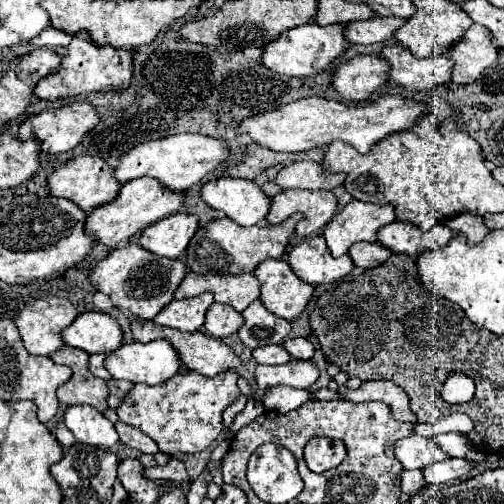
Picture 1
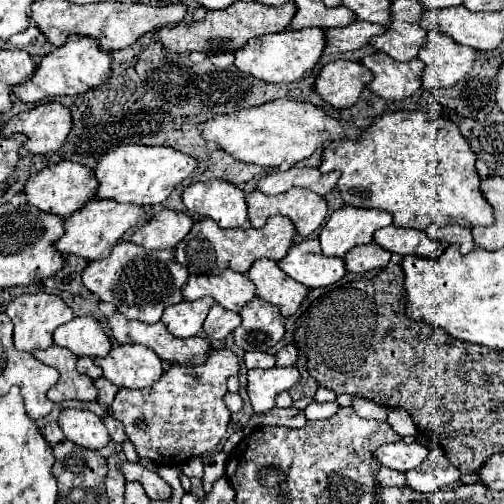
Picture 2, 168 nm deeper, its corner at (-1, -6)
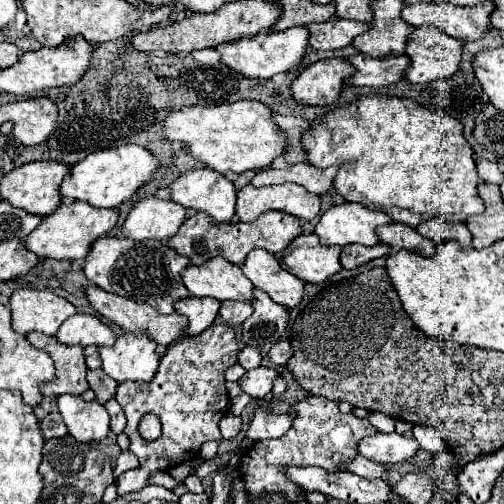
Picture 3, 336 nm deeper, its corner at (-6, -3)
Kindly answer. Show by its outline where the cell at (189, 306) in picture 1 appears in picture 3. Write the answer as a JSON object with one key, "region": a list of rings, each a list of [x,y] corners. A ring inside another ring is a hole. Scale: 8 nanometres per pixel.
{"region":[[[187,297],[187,299],[179,299],[175,301],[175,311],[179,311],[181,315],[187,317],[187,327],[185,333],[187,335],[197,335],[201,331],[205,331],[217,317],[219,311],[219,301],[213,297]]]}

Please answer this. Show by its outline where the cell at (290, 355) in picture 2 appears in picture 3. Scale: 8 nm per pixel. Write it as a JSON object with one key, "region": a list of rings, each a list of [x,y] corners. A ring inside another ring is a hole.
{"region":[[[279,341],[279,343],[275,343],[275,345],[269,349],[267,357],[269,357],[269,361],[271,361],[273,365],[283,367],[285,361],[289,361],[289,357],[291,357],[291,345],[289,345],[289,341]]]}

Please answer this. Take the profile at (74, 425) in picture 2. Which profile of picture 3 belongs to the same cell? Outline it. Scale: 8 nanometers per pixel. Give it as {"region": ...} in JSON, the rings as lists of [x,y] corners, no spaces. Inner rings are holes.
{"region":[[[59,395],[59,413],[63,415],[69,435],[81,443],[97,443],[109,433],[109,413],[99,401],[85,401],[81,395]]]}

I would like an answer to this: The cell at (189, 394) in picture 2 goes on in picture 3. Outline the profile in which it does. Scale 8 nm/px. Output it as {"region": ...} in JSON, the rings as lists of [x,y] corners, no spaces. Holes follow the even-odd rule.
{"region":[[[215,323],[209,329],[205,329],[199,335],[191,335],[191,337],[179,337],[175,339],[175,343],[171,343],[169,349],[165,349],[165,353],[161,355],[159,361],[159,369],[155,373],[155,377],[151,381],[123,381],[117,385],[117,393],[115,399],[119,401],[119,405],[123,407],[125,415],[127,415],[127,427],[125,433],[131,441],[129,451],[133,451],[133,455],[139,459],[139,467],[125,471],[123,475],[117,477],[117,485],[119,485],[119,495],[123,493],[131,493],[131,491],[139,491],[149,483],[149,477],[155,471],[167,471],[183,461],[195,459],[195,455],[199,453],[201,445],[205,441],[221,441],[221,433],[219,433],[219,421],[221,417],[229,411],[229,397],[227,397],[227,389],[225,389],[225,379],[223,379],[223,371],[231,365],[237,363],[237,341],[235,341],[235,333],[231,325],[225,323]],[[153,413],[159,417],[163,431],[155,441],[147,441],[143,437],[139,437],[139,423],[143,419],[143,415]]]}

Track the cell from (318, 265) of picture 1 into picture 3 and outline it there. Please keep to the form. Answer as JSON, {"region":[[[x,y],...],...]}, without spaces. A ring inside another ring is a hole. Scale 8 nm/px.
{"region":[[[315,233],[295,237],[281,253],[283,267],[305,283],[321,283],[341,271],[341,247],[323,247]]]}

